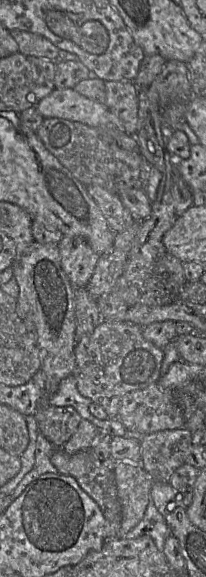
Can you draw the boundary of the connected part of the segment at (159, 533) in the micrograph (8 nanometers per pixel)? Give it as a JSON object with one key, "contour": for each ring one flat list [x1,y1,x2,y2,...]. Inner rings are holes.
{"contour":[[151,499,142,520,137,526,127,532,123,538,136,539,141,536,151,537,160,551,163,550,166,539,172,536,164,517,157,510]]}

